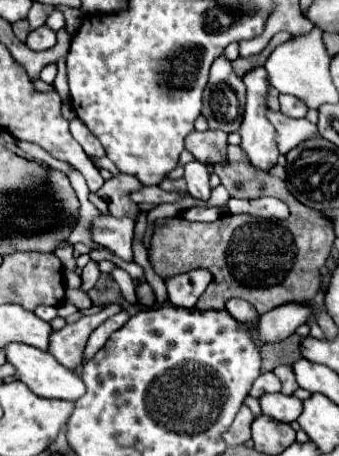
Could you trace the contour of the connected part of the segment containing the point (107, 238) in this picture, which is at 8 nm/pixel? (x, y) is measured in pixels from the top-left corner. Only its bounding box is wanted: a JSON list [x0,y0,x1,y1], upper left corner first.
[92,215,136,261]

